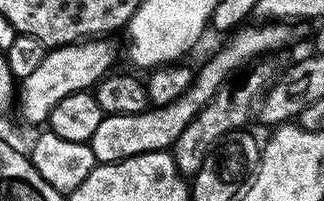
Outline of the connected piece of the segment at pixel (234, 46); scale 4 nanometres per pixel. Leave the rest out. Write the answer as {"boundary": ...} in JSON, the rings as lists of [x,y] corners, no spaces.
{"boundary":[[[265,22],[262,23],[260,26],[253,26],[257,28],[247,28],[248,26],[242,27],[240,30],[234,31],[232,35],[228,37],[229,45],[226,46],[226,48],[221,48],[218,50],[217,53],[214,54],[213,57],[210,58],[209,61],[206,62],[205,65],[202,66],[200,69],[199,67],[196,69],[194,78],[193,78],[193,85],[188,88],[188,90],[185,92],[184,96],[180,96],[179,99],[177,99],[175,102],[171,102],[170,104],[163,104],[160,106],[150,106],[145,109],[145,111],[140,112],[139,114],[115,114],[114,116],[104,116],[104,118],[101,119],[99,122],[99,126],[97,129],[95,129],[95,134],[91,139],[89,139],[89,145],[91,146],[91,150],[95,154],[95,158],[97,159],[98,164],[114,164],[115,162],[119,162],[120,160],[126,160],[127,158],[131,158],[132,156],[138,156],[139,154],[147,154],[148,152],[164,152],[166,150],[172,149],[173,144],[177,141],[179,138],[179,134],[183,134],[183,130],[187,130],[187,126],[189,123],[191,123],[194,118],[199,114],[199,110],[203,110],[203,106],[207,106],[207,102],[211,102],[211,98],[213,97],[216,92],[221,88],[222,84],[226,83],[232,77],[234,74],[240,73],[242,69],[244,69],[246,66],[252,65],[254,61],[256,61],[258,58],[264,57],[266,54],[273,54],[273,51],[276,50],[276,48],[285,48],[288,49],[290,45],[294,43],[295,37],[293,37],[293,32],[288,23],[285,22]]]}

